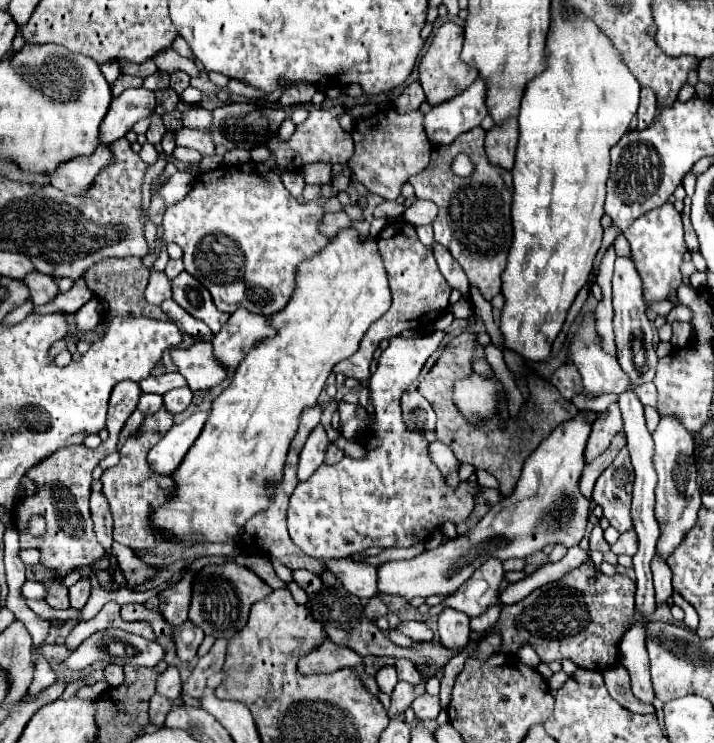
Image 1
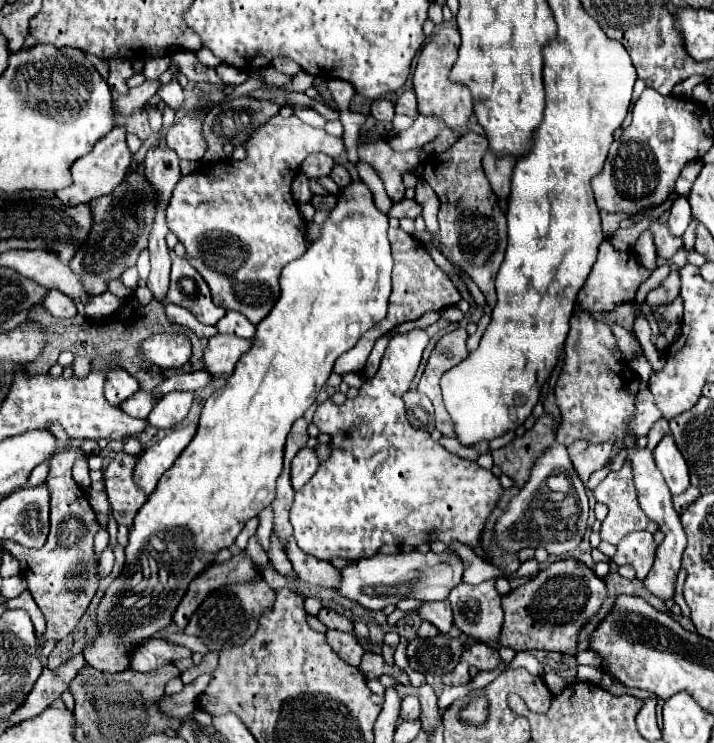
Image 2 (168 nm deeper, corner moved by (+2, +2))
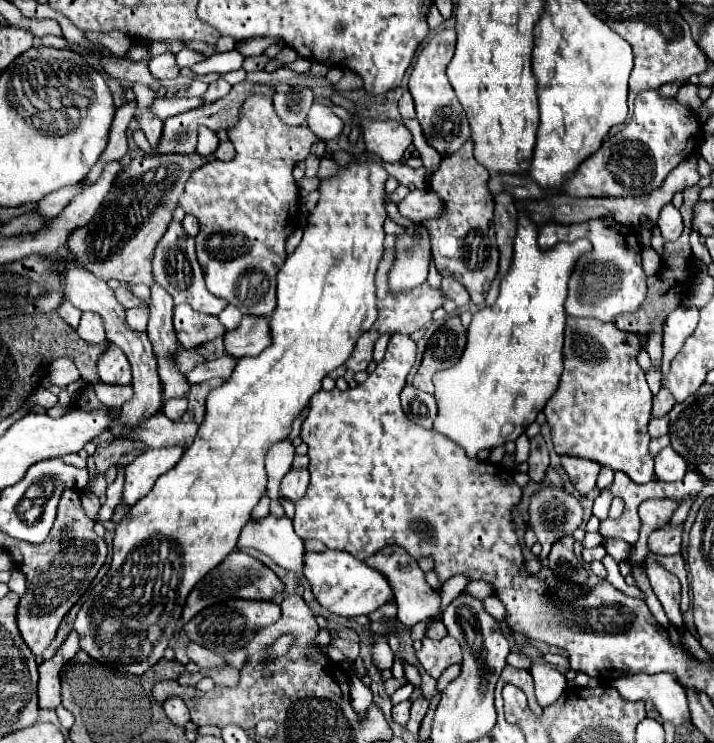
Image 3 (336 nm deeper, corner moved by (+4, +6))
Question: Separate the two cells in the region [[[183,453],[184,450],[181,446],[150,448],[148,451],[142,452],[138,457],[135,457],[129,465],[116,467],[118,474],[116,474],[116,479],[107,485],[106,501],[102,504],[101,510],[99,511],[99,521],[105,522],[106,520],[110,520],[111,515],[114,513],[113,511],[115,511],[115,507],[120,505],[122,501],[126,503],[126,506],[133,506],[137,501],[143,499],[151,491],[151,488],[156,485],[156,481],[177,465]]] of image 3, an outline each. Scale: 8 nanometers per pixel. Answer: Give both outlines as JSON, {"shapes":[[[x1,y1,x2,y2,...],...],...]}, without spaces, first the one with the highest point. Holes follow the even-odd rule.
{"shapes":[[[181,446,150,448,124,466,121,500,126,506,133,506,143,499,156,485,156,481,177,465,183,453]],[[124,466,116,467,118,474,116,474,116,479,112,483,107,485,106,489,106,501,102,504,101,510,99,511,99,521,105,522,111,519,115,507,122,503,121,494,123,492,124,484]]]}

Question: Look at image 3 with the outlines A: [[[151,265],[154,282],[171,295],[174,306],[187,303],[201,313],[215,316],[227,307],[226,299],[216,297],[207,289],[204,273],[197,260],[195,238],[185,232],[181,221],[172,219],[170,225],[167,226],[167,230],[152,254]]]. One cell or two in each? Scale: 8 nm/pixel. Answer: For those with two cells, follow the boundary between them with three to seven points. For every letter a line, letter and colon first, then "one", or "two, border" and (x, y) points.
A: one

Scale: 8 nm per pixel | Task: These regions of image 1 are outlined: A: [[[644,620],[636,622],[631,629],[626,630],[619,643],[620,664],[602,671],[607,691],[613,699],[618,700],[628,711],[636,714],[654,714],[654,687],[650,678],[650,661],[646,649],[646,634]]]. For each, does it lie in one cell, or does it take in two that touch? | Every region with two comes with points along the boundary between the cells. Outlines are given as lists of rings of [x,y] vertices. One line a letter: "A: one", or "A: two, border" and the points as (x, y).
A: two, border (620, 663), (629, 673), (631, 692), (641, 702), (653, 706)

